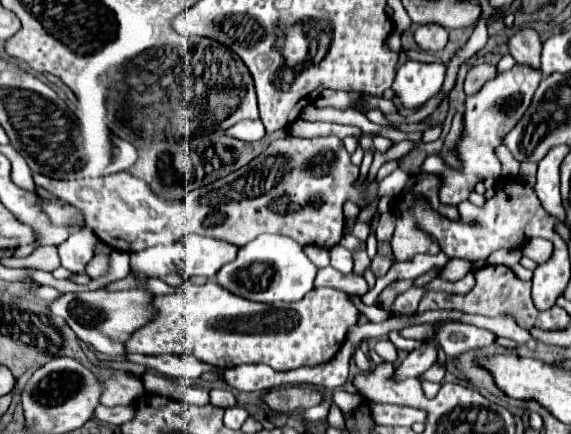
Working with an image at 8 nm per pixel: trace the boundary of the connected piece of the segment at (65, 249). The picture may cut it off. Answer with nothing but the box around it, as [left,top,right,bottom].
[58,228,100,274]

